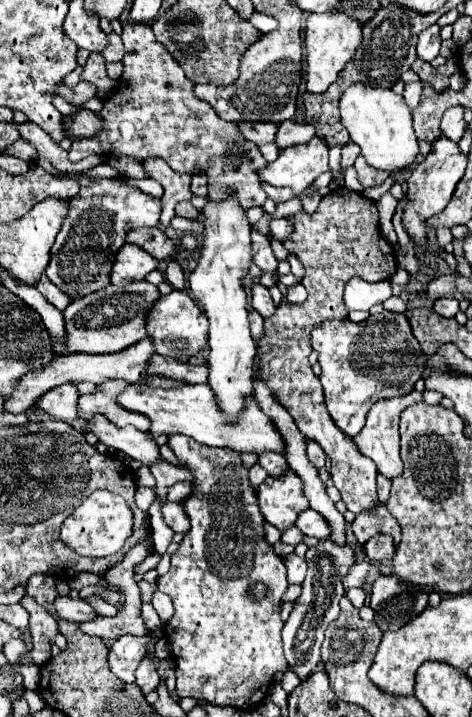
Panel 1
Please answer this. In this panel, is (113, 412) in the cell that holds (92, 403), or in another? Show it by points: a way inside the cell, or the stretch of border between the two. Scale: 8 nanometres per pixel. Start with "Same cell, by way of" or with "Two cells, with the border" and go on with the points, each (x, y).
Same cell, by way of (103, 405)

